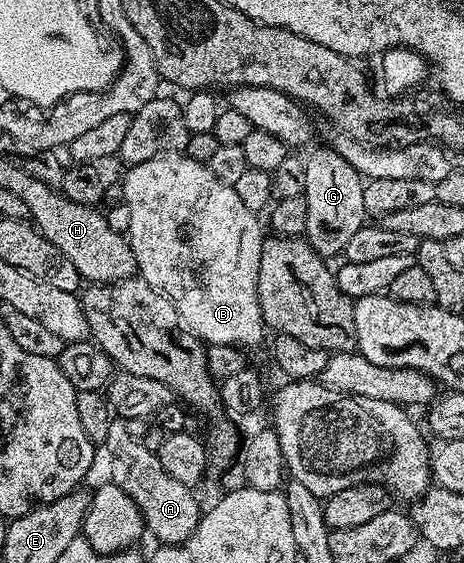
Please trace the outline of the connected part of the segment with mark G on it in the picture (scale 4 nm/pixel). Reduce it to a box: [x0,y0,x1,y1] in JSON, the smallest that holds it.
[304,146,367,258]

